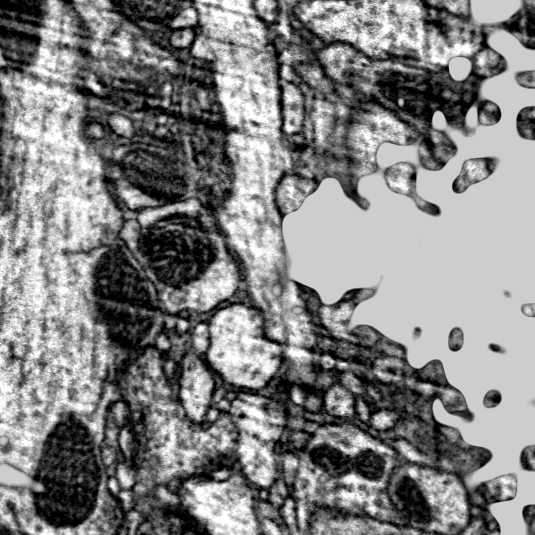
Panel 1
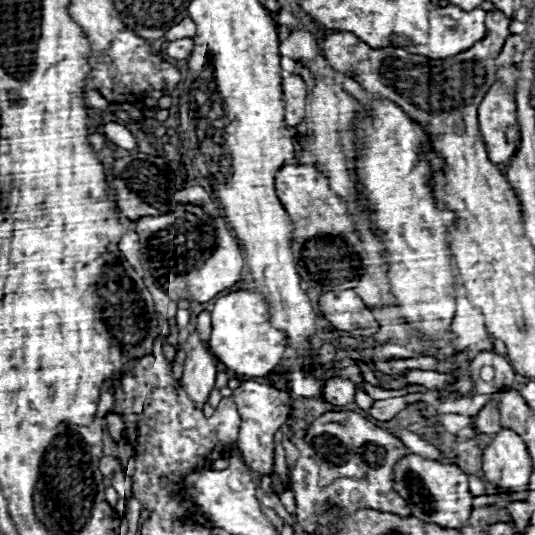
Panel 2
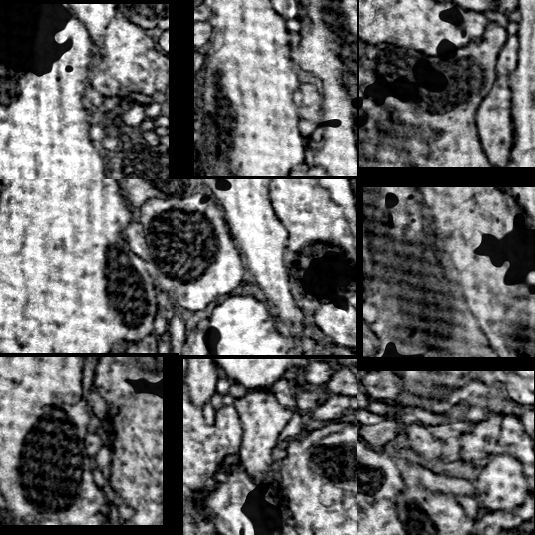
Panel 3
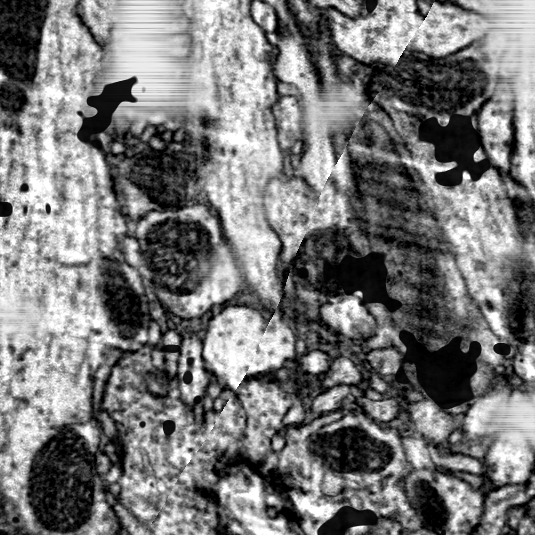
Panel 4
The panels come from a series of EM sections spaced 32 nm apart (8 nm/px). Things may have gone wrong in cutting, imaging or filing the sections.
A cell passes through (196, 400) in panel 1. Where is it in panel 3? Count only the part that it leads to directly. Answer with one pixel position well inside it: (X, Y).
(202, 382)

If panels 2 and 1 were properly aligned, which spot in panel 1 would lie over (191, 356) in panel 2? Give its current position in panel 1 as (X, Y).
(189, 367)

